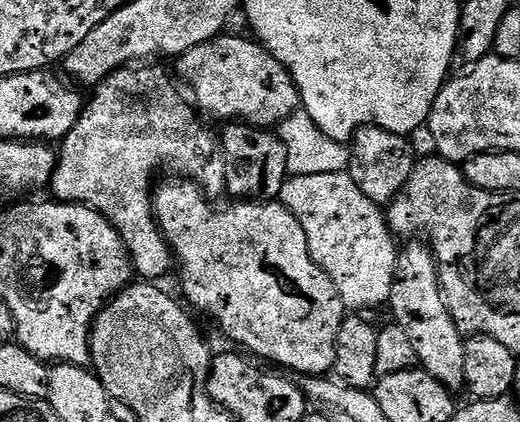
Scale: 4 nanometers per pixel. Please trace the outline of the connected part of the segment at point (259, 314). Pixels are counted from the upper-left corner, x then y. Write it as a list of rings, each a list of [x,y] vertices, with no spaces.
[[[169,179],[166,185],[158,184],[153,195],[153,215],[161,234],[169,243],[169,248],[175,254],[176,264],[181,265],[181,289],[185,292],[184,300],[190,306],[198,305],[205,313],[210,313],[217,320],[217,325],[234,341],[242,350],[248,351],[254,358],[262,362],[274,361],[282,370],[294,369],[298,375],[325,375],[330,372],[335,363],[335,351],[337,350],[337,336],[339,327],[345,322],[347,310],[340,299],[340,293],[336,290],[335,283],[316,265],[308,249],[307,236],[303,227],[300,226],[299,219],[277,199],[237,199],[234,205],[225,205],[222,209],[216,209],[214,202],[206,197],[205,190],[196,185],[194,181],[188,179]]]

